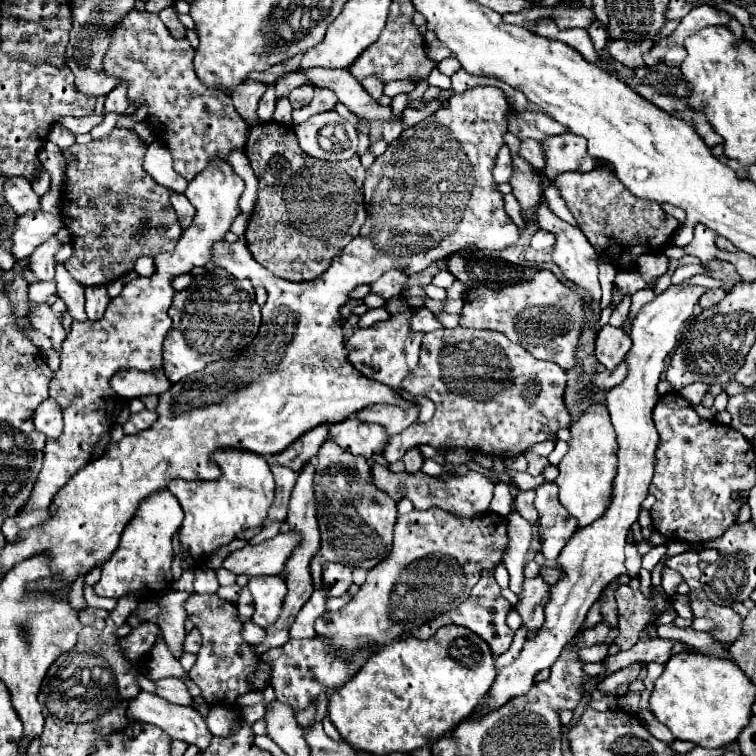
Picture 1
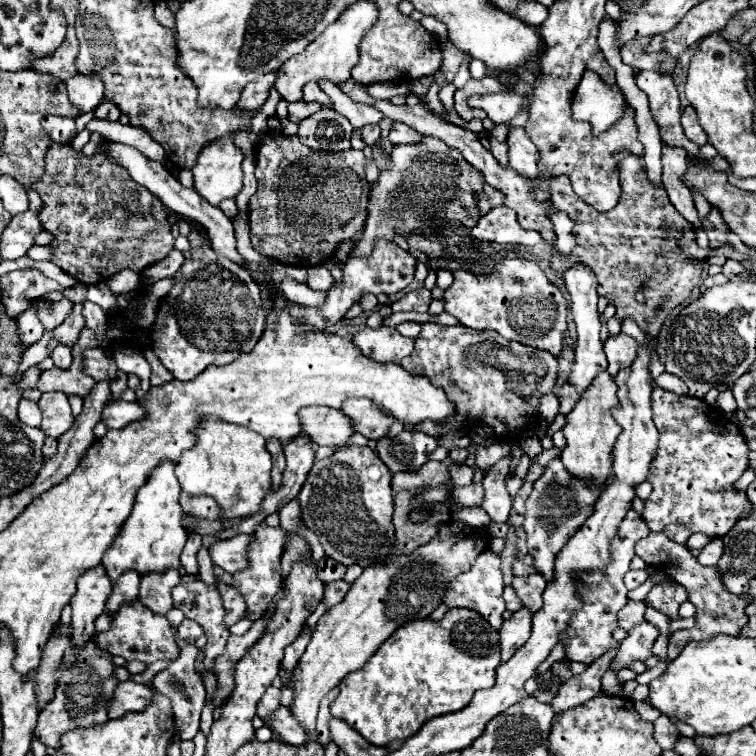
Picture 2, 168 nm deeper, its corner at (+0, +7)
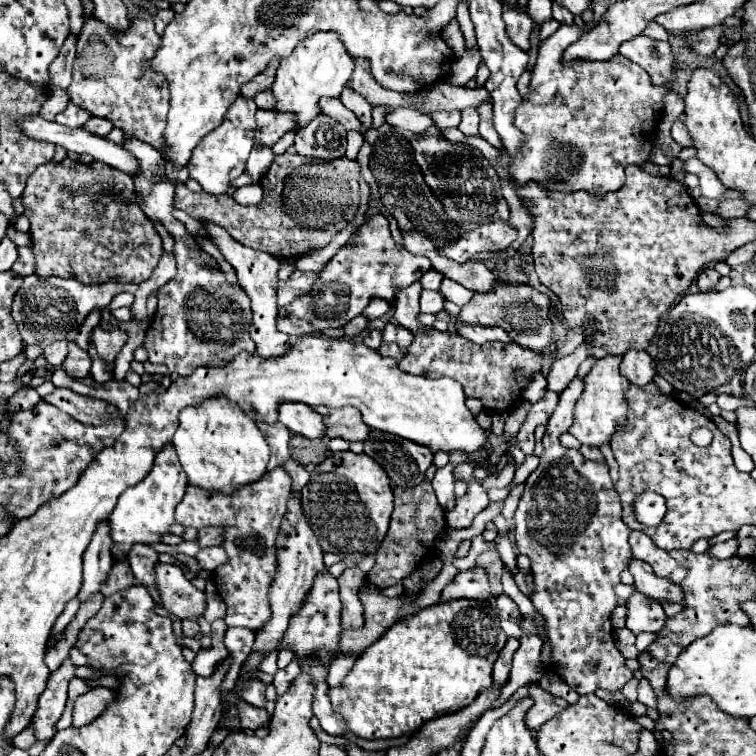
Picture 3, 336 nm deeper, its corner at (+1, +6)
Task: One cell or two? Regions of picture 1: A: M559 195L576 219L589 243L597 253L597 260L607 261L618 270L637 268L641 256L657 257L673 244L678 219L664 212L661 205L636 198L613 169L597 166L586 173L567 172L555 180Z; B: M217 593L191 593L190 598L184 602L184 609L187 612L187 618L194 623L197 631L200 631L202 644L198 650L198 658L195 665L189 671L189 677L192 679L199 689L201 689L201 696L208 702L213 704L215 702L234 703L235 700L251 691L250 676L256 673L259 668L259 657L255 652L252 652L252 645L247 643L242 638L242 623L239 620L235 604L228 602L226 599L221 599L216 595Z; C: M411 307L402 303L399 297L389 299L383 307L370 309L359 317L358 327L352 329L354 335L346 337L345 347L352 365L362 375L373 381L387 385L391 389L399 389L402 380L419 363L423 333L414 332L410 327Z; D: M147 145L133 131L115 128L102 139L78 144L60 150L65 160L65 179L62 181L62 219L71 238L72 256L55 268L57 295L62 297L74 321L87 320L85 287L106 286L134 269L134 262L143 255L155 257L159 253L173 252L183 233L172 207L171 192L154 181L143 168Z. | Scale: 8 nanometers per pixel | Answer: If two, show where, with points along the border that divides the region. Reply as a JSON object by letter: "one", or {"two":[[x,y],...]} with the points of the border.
{"A":"one","B":"one","C":{"two":[[385,305],[389,314],[386,319],[376,321],[364,327],[358,327]]},"D":{"two":[[63,264],[65,269],[84,287]]}}

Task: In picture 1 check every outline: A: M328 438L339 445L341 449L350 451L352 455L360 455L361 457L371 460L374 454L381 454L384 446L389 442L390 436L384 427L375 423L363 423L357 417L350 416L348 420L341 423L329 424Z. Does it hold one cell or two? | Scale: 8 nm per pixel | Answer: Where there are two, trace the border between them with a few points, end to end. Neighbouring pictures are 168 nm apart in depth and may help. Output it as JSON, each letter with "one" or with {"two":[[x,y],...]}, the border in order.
{"A":"one"}

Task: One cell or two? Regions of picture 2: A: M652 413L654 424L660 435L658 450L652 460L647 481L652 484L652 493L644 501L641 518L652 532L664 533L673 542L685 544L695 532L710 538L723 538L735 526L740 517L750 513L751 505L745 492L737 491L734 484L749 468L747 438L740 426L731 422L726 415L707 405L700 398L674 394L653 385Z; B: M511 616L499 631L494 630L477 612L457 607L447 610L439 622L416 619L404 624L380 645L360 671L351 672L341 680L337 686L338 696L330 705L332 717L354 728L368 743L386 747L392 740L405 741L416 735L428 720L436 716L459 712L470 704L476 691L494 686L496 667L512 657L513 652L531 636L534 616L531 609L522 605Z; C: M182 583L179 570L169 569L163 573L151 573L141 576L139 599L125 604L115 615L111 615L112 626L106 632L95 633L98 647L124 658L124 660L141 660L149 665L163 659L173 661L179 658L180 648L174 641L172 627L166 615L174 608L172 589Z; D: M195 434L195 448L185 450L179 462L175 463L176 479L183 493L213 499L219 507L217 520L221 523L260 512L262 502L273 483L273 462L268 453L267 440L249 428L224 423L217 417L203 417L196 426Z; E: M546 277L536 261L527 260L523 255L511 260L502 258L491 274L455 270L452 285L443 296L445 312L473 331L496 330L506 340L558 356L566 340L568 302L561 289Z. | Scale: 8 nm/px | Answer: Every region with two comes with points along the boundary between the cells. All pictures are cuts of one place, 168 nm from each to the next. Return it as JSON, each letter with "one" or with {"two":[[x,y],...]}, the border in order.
{"A":"one","B":{"two":[[499,631],[498,644],[501,662]]},"C":{"two":[[139,598],[139,601],[154,614],[165,616]]},"D":"one","E":"one"}

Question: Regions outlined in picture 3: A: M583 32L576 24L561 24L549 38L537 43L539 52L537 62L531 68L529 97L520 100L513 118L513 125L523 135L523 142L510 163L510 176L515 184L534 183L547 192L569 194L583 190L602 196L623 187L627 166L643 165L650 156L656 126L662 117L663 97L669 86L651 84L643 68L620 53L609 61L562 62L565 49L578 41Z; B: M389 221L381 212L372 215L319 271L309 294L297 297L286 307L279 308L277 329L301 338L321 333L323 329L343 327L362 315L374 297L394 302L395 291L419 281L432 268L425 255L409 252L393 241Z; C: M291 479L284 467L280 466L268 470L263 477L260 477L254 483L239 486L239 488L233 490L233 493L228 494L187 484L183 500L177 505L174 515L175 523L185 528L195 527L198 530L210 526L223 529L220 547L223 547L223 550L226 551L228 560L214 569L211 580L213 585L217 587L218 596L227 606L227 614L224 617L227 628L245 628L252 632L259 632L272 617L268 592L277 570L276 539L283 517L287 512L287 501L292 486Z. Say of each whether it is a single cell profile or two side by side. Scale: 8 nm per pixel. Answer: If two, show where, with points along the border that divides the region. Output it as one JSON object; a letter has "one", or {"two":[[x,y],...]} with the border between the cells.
{"A":"one","B":"one","C":"one"}

